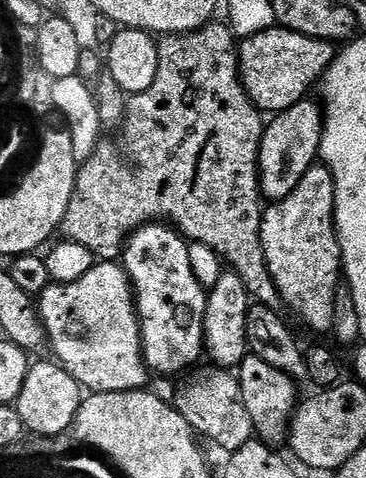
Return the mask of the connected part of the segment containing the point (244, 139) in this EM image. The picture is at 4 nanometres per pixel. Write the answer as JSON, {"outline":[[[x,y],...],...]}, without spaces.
{"outline":[[[215,25],[158,39],[157,80],[153,80],[148,90],[128,101],[131,103],[127,108],[135,117],[127,120],[127,126],[132,130],[123,142],[127,158],[120,162],[102,162],[101,157],[94,156],[78,167],[75,195],[61,230],[68,234],[66,237],[71,242],[85,244],[88,251],[104,250],[107,254],[118,255],[132,232],[148,223],[166,220],[183,238],[218,251],[222,261],[247,283],[250,297],[257,300],[258,305],[279,312],[285,303],[267,272],[265,252],[259,239],[264,212],[264,207],[259,206],[259,145],[265,118],[247,95],[239,76],[239,51],[232,27]]]}

